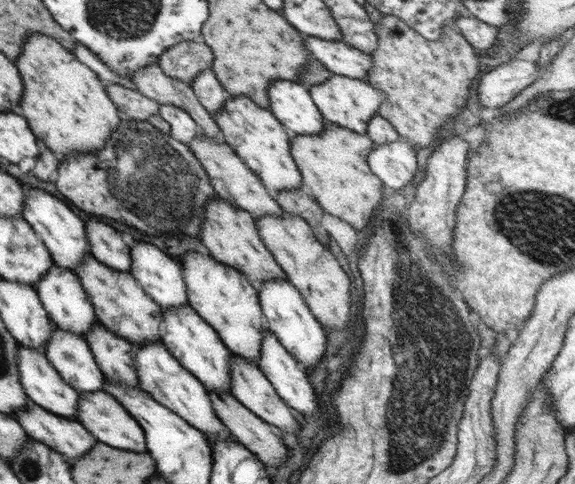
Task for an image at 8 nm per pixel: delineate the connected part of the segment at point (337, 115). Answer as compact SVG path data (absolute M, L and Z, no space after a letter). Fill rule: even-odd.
M334 73L323 84L310 86L308 90L325 121L348 128L359 134L366 134L368 122L378 112L384 101L383 91L370 86L368 82L353 80L353 78L339 76Z

